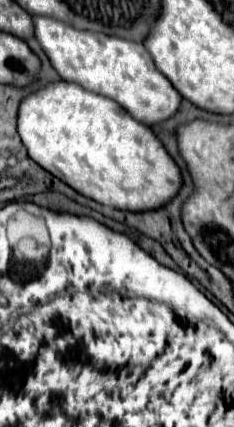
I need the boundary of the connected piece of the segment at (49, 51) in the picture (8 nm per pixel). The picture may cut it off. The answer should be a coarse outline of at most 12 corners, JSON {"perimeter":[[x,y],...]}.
{"perimeter":[[33,18],[63,80],[115,100],[143,124],[179,92],[141,42]]}

